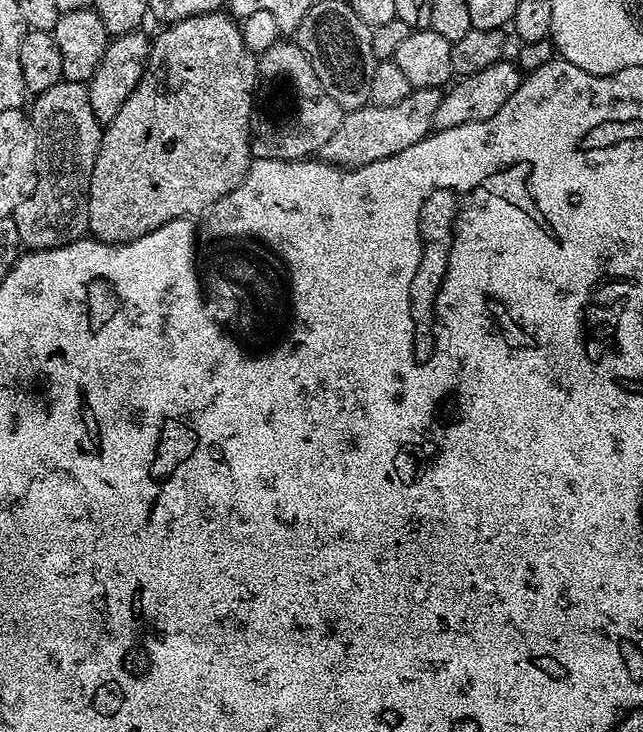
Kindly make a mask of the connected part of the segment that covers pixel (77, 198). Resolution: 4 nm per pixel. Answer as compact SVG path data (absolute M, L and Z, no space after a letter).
M61 80L50 86L50 90L35 97L36 105L30 108L30 117L39 136L38 167L35 169L36 184L14 213L20 243L25 249L41 252L47 248L61 248L81 239L88 232L88 195L90 178L94 170L96 155L100 149L102 125L90 110L87 87L78 82Z

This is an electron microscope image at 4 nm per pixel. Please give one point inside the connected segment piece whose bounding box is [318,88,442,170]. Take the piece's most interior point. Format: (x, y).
(368, 134)

